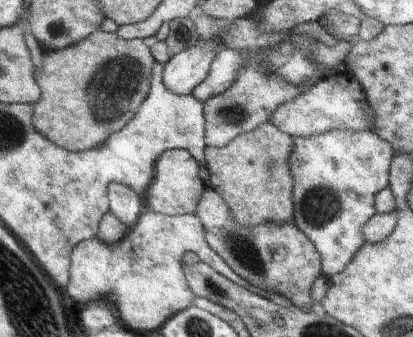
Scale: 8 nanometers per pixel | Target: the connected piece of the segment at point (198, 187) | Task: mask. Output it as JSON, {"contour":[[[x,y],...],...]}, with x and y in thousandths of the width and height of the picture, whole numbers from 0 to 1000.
{"contour":[[[414,442],[397,451],[378,481],[373,528],[358,552],[354,611],[378,635],[404,641],[475,638],[479,599],[496,564],[482,513],[482,490],[450,445]]]}

